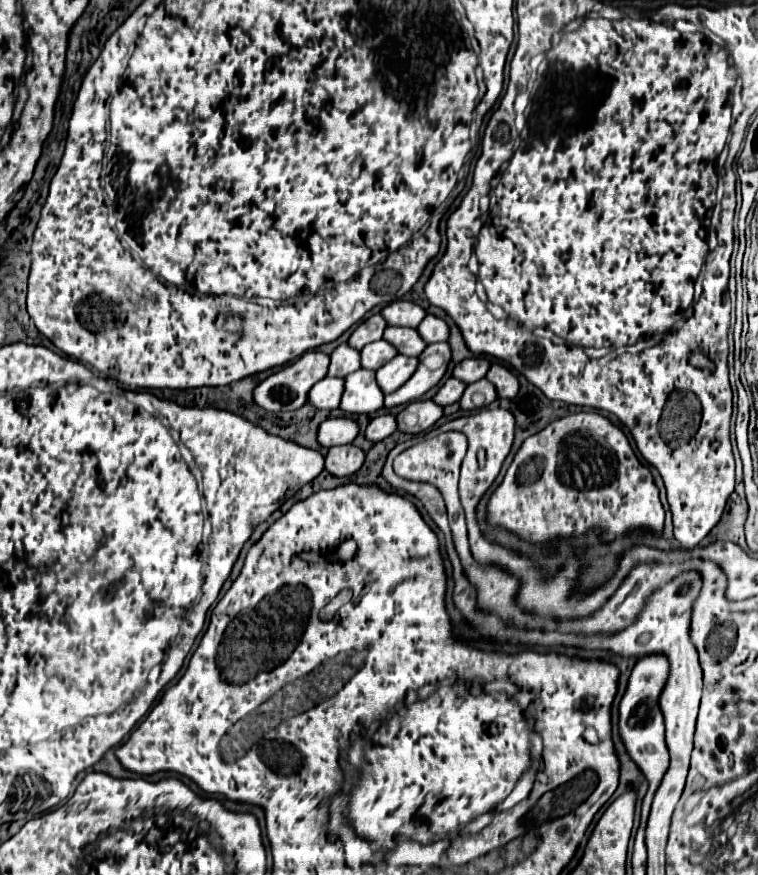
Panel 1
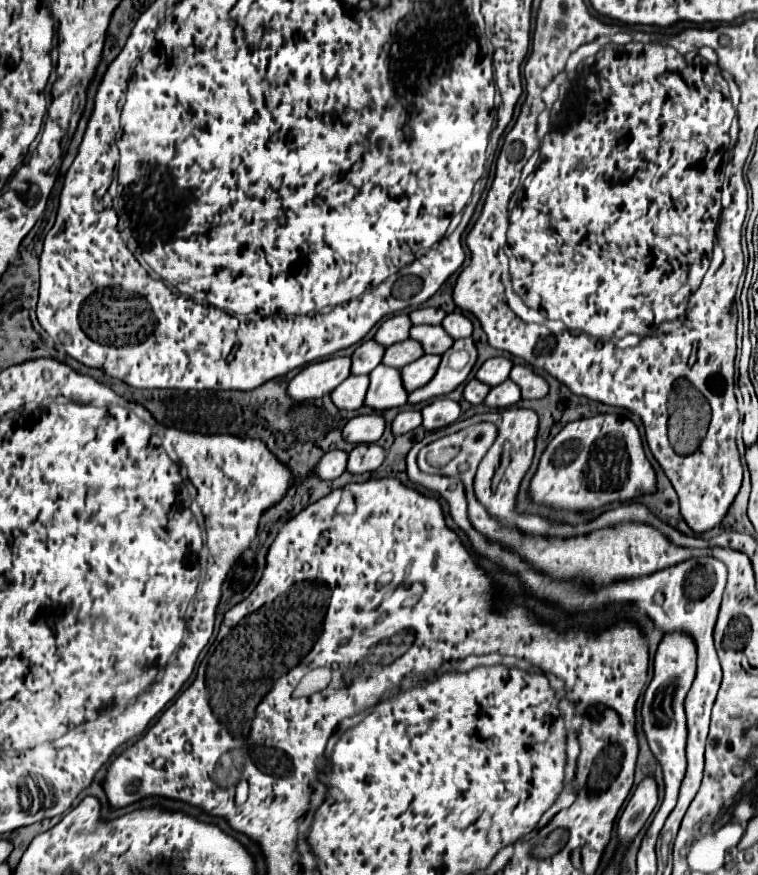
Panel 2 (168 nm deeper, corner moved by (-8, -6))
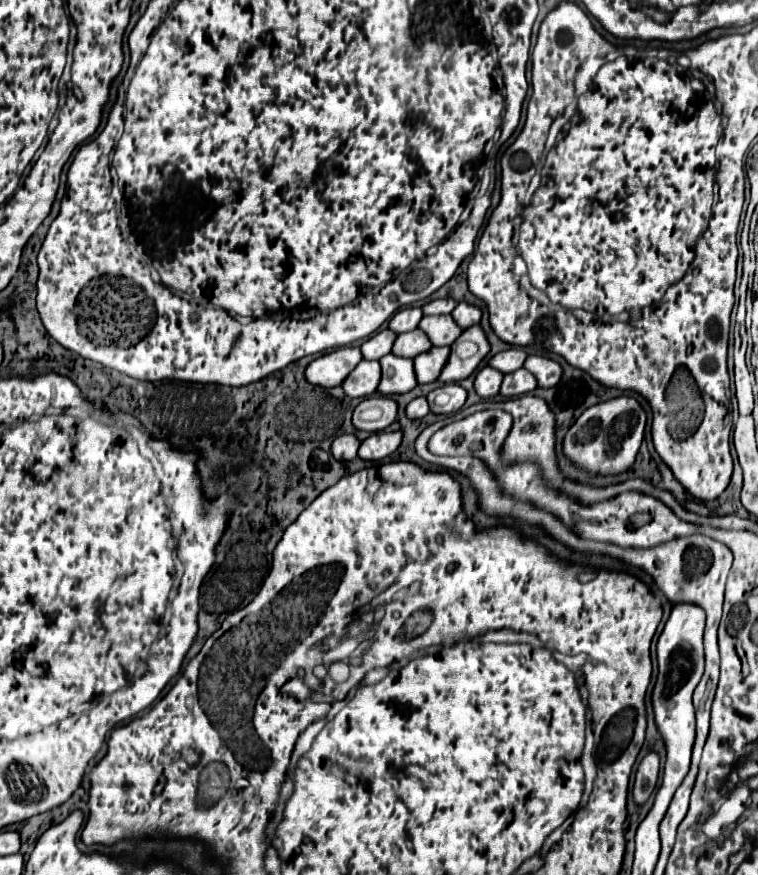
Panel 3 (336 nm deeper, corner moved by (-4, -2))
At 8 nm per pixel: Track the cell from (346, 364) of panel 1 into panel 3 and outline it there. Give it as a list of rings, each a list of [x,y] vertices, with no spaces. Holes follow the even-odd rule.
[[[388,328],[378,330],[368,340],[364,340],[362,346],[360,346],[364,360],[380,360],[382,356],[390,354],[390,348],[392,348],[394,340],[396,340],[396,334],[390,332]]]

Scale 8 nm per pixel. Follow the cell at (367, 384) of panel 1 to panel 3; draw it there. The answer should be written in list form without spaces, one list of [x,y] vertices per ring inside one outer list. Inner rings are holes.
[[[384,356],[378,360],[382,366],[382,380],[376,388],[382,396],[394,396],[394,394],[406,394],[416,386],[414,380],[414,366],[410,358],[398,358],[398,356]]]

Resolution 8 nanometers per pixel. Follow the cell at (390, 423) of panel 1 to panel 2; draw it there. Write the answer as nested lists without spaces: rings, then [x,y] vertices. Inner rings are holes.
[[[416,410],[400,412],[392,422],[392,432],[394,432],[394,436],[400,436],[400,434],[406,434],[406,432],[418,428],[420,424],[422,424],[422,414],[420,412],[416,412]]]

